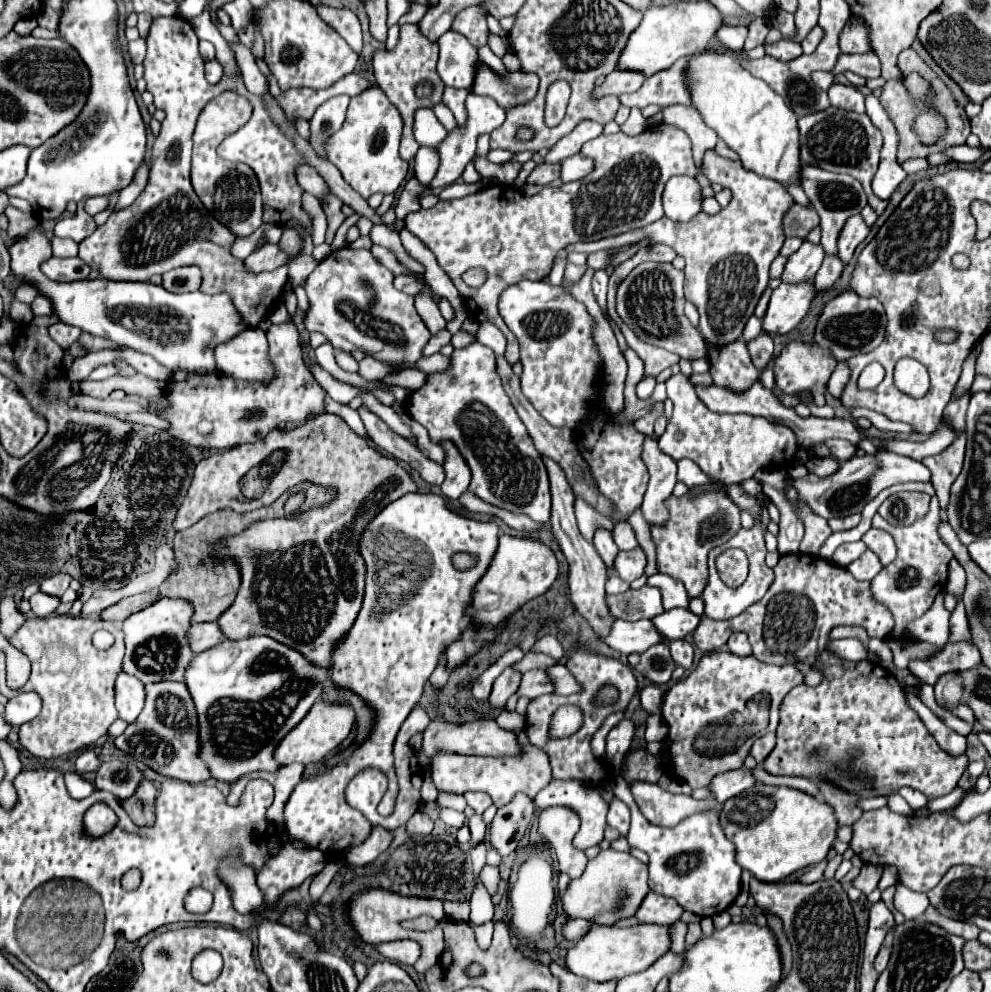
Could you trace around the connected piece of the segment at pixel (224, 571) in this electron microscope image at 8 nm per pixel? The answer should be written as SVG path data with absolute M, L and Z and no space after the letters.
M283 494L281 498L277 498L273 504L269 506L263 506L251 514L245 514L245 516L237 516L235 512L215 512L215 514L209 514L205 516L201 522L197 522L195 526L183 530L183 532L177 532L175 534L175 540L173 540L173 548L175 548L175 556L179 560L179 570L169 576L161 586L159 586L159 592L155 598L146 600L144 593L141 593L137 597L127 597L121 600L117 606L109 608L103 618L107 620L119 620L123 622L127 616L147 608L149 604L157 602L159 598L181 598L181 600L187 600L191 606L193 606L193 622L215 622L233 602L235 598L235 592L239 590L239 572L237 572L237 564L233 564L233 560L223 560L223 562L215 562L211 556L209 556L209 544L215 542L217 538L221 536L231 536L235 532L241 532L243 528L249 526L249 522L255 522L255 520L265 520L265 518L283 518L285 516L285 500L289 498L291 494Z

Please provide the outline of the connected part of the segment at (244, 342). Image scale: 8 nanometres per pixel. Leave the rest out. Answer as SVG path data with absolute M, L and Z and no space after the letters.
M249 328L243 336L235 336L227 344L215 348L217 368L239 380L271 382L275 368L269 360L269 346L265 332Z

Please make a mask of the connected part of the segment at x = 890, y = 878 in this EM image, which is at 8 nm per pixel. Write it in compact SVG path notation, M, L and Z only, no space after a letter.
M885 866L885 872L883 872L883 880L879 882L879 890L885 890L887 886L893 886L897 884L897 868L895 866Z

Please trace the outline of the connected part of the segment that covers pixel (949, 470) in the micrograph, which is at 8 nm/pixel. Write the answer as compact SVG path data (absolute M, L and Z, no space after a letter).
M961 432L947 450L935 456L927 456L923 464L931 470L931 484L935 488L935 494L939 498L941 508L947 508L949 500L949 488L955 482L955 476L959 476L965 456L965 432Z

